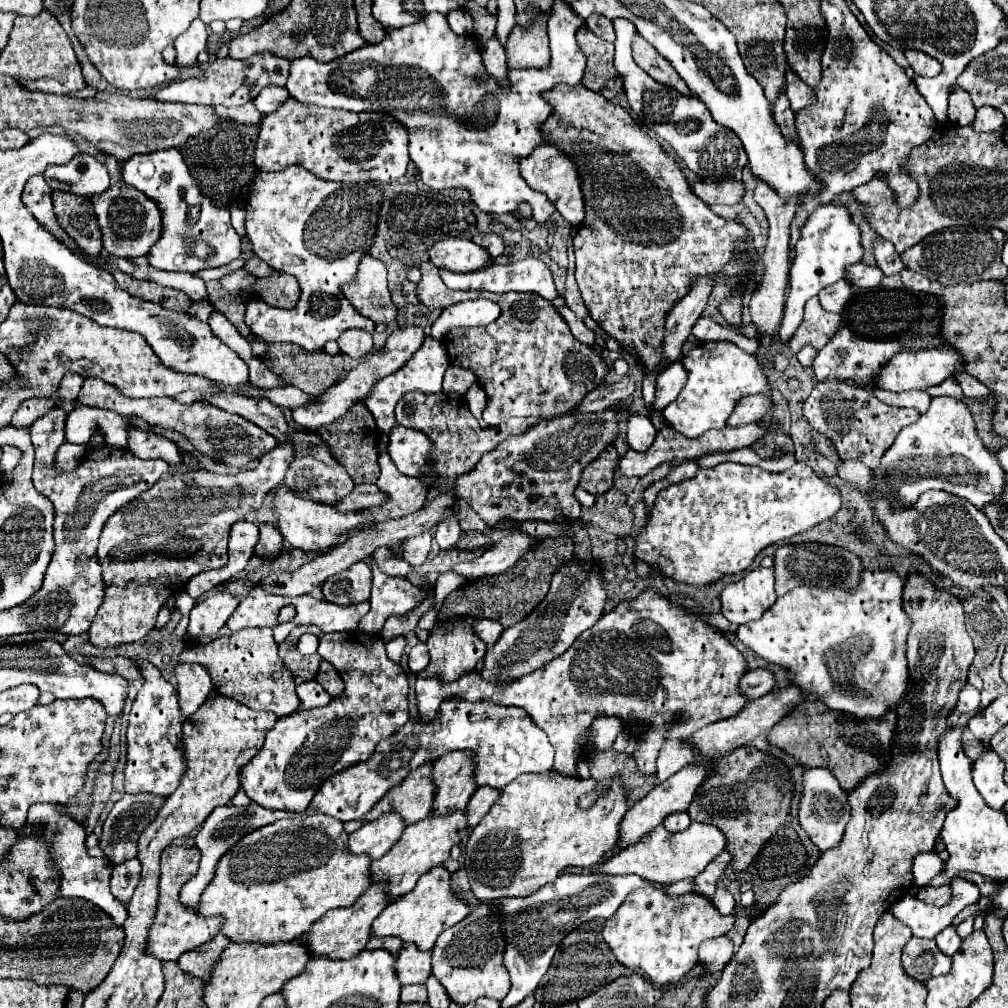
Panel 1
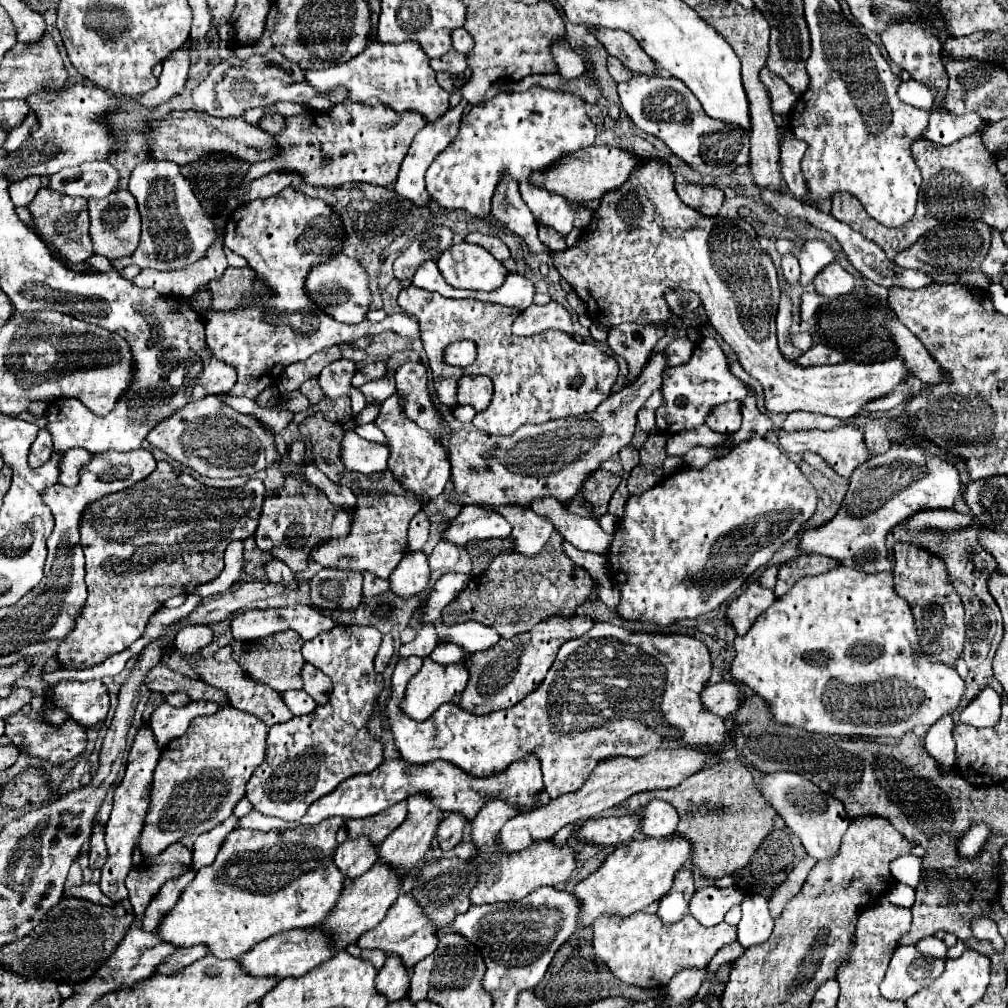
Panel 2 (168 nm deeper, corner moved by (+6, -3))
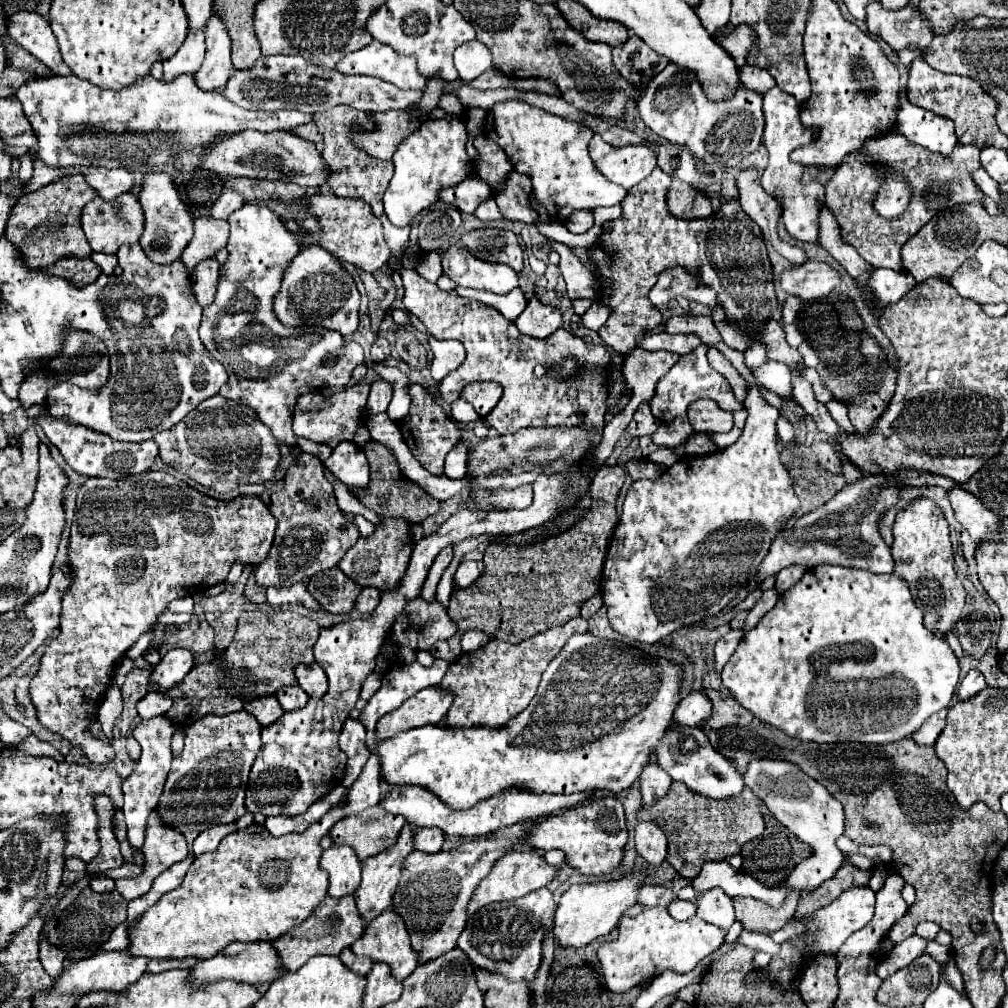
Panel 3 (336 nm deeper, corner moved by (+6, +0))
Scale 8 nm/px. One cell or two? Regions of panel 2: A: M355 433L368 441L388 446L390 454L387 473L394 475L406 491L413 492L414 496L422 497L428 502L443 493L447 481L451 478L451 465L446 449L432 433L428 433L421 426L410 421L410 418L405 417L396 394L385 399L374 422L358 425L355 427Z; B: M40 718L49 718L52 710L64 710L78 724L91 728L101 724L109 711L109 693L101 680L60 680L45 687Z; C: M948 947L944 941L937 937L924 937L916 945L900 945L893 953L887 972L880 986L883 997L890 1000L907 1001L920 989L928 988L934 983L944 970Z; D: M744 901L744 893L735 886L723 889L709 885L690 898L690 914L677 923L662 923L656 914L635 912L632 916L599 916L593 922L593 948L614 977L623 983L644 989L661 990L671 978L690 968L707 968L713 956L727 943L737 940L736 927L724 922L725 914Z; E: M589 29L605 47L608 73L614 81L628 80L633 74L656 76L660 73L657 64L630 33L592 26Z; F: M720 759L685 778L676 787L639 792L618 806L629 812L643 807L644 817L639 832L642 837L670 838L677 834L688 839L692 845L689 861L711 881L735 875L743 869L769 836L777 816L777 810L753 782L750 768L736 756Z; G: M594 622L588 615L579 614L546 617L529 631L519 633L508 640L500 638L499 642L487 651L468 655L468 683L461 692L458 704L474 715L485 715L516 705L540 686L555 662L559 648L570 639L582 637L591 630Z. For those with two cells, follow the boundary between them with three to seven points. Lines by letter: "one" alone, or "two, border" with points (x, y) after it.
A: two, border (374, 421), (374, 424), (384, 435), (387, 445)
B: one
C: two, border (916, 945), (924, 954), (945, 959)
D: two, border (689, 914), (704, 925), (714, 925), (718, 922), (723, 922)
E: two, border (608, 54), (612, 54), (634, 73)
F: two, border (643, 807), (654, 797), (666, 800), (678, 814), (679, 820), (675, 830), (676, 833)
G: one

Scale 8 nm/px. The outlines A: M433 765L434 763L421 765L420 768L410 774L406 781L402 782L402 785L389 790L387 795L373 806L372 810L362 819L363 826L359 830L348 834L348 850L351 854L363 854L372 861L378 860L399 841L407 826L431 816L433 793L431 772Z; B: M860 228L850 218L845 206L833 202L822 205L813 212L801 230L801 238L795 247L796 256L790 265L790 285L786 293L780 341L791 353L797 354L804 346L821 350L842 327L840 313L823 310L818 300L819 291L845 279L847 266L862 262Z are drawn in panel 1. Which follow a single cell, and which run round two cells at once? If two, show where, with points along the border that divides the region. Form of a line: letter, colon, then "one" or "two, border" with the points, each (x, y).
A: two, border (364, 823), (375, 819), (383, 813), (395, 812), (405, 827)
B: two, border (817, 297), (811, 297), (804, 304), (802, 319), (786, 346)

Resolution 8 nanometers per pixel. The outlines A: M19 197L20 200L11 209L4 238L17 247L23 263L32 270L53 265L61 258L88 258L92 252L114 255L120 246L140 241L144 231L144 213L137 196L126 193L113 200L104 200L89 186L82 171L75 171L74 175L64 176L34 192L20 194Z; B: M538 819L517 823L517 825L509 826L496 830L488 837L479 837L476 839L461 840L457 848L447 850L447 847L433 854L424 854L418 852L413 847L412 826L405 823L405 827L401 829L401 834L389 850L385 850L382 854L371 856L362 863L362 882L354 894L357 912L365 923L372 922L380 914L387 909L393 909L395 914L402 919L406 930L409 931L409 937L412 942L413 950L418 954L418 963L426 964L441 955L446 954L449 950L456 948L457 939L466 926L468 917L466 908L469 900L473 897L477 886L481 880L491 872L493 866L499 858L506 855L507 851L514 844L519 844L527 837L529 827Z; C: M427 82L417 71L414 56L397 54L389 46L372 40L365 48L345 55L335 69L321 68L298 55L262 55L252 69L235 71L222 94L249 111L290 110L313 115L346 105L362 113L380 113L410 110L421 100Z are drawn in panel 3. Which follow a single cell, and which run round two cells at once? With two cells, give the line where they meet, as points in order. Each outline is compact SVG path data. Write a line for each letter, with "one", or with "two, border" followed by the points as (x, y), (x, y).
A: two, border (97, 196), (93, 197), (82, 208), (80, 214), (80, 226), (92, 251)
B: two, border (414, 849), (404, 858), (401, 864), (400, 875), (391, 896), (390, 908)
C: two, border (335, 69), (345, 74), (379, 77), (403, 89), (419, 88), (422, 90)

